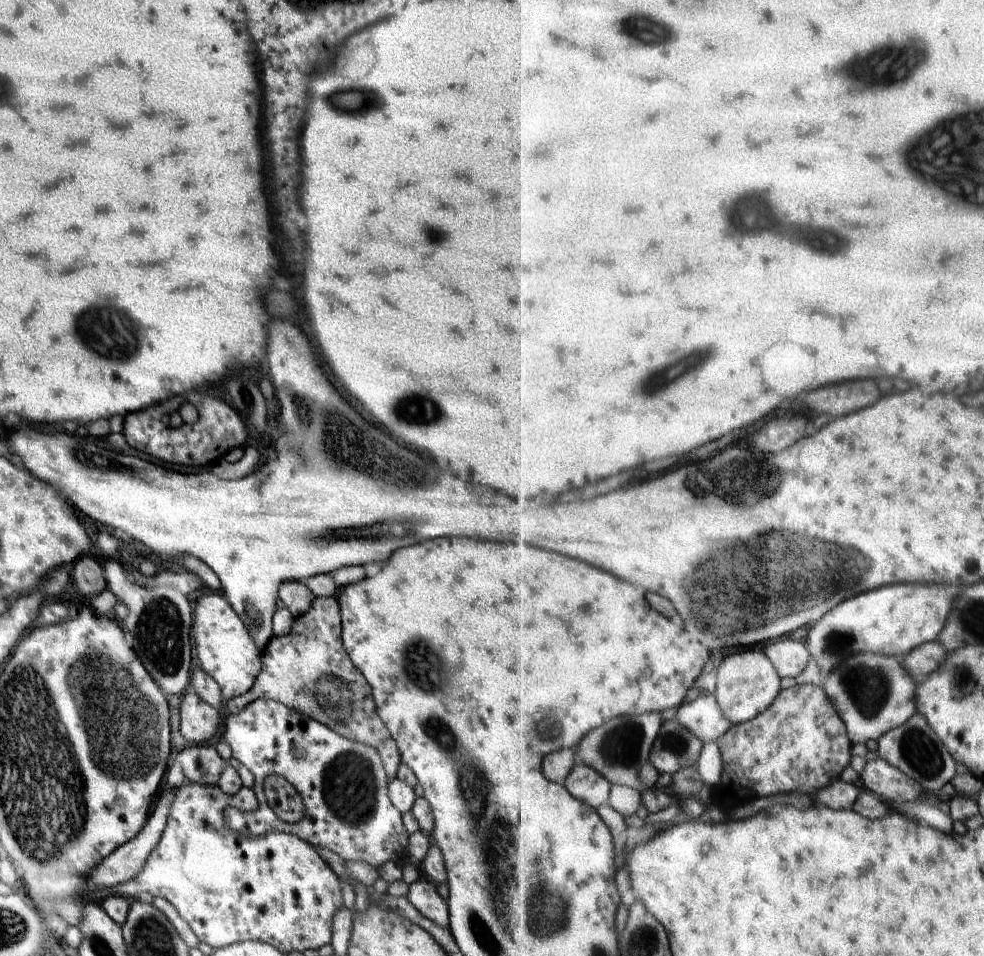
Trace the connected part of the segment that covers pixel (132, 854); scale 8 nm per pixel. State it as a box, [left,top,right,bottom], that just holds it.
[87,785,175,888]

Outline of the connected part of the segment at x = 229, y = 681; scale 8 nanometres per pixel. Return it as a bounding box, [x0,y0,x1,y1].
[192,594,262,701]

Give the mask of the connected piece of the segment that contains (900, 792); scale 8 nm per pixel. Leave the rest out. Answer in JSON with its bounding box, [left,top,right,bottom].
[860,760,923,802]

